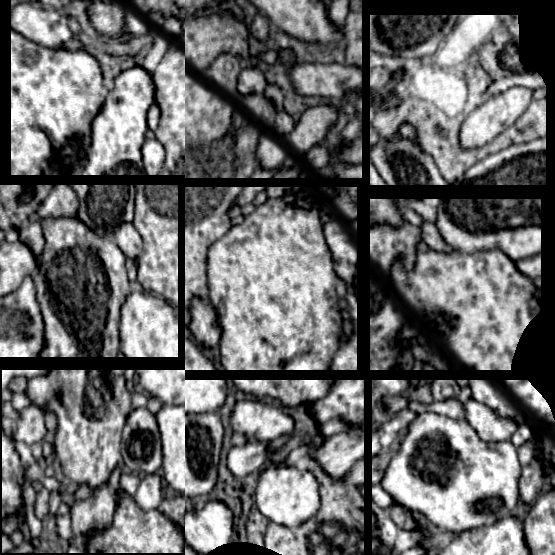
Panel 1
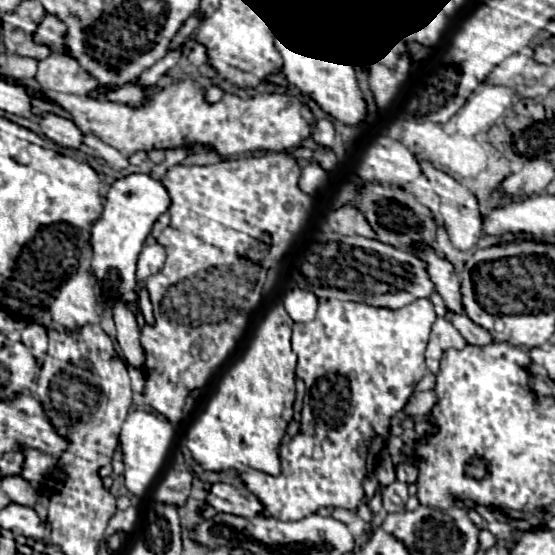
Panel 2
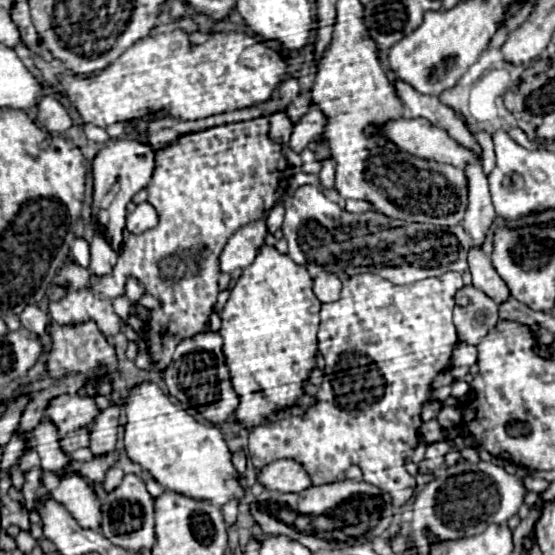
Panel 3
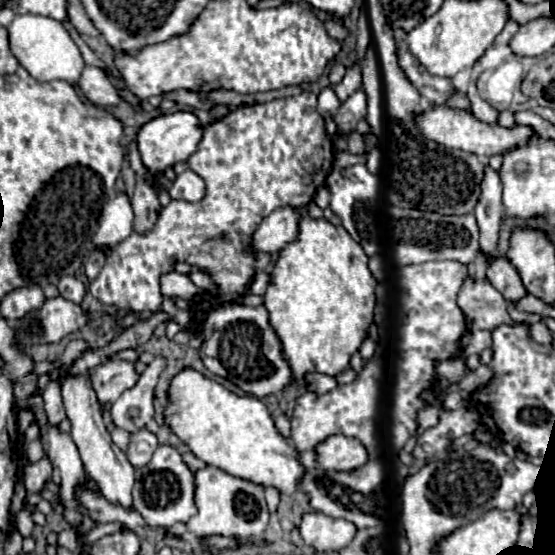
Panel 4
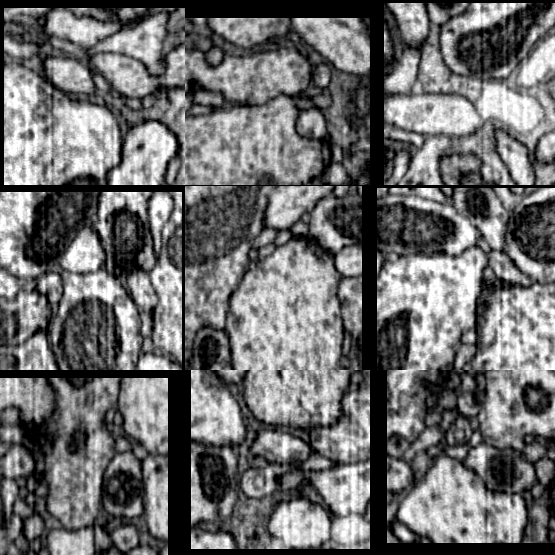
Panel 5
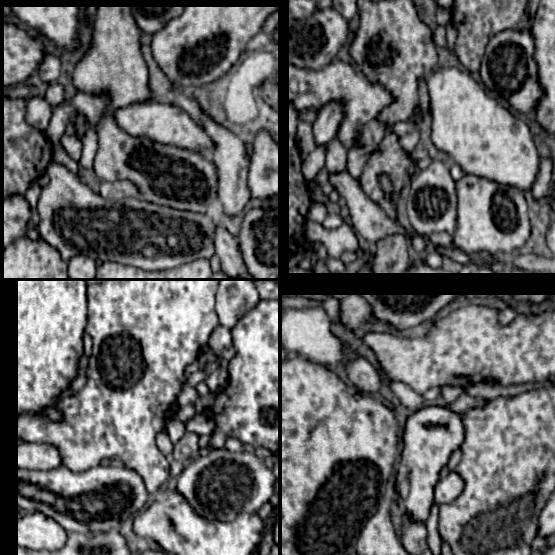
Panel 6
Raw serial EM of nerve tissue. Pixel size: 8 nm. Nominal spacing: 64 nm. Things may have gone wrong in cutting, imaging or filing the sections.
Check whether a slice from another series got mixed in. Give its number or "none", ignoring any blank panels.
none

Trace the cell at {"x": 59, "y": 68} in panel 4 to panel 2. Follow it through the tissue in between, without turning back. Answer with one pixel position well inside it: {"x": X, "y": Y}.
{"x": 11, "y": 99}

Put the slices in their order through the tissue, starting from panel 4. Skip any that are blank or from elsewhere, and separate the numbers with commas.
4, 3, 6, 2, 5, 1

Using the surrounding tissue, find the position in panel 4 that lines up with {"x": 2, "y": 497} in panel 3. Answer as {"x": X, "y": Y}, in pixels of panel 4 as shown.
{"x": 27, "y": 463}

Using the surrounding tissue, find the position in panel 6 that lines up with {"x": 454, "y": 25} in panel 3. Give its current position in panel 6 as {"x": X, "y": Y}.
{"x": 216, "y": 15}

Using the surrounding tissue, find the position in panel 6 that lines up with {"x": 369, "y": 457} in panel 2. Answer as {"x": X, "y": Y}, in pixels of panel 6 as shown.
{"x": 158, "y": 409}

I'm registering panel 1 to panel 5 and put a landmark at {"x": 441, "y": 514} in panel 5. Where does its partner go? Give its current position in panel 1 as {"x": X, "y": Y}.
{"x": 433, "y": 478}

